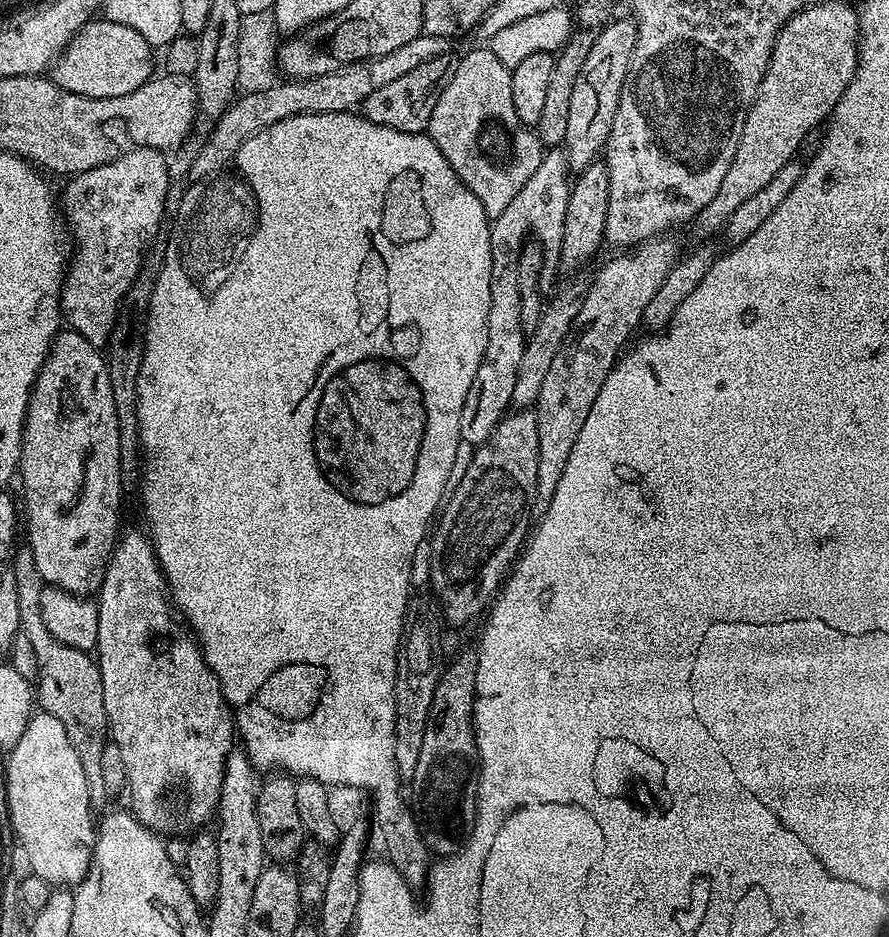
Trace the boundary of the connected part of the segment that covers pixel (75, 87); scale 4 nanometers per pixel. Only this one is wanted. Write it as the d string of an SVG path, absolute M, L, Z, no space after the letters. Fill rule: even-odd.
M93 18L84 24L82 30L78 30L72 41L64 47L64 51L50 69L50 79L58 86L62 86L62 90L70 90L70 94L82 94L95 100L118 98L122 94L138 90L138 86L153 79L152 52L153 45L148 44L146 38L138 34L138 30L130 30L130 26L122 26L107 18Z

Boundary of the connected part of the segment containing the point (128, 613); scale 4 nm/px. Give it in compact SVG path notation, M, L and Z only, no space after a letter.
M128 532L125 536L123 533L112 549L112 559L98 593L98 642L94 656L100 665L110 740L114 748L116 744L128 779L130 811L142 826L169 838L183 832L195 833L215 817L224 763L234 750L234 721L218 678L204 661L204 651L195 635L188 630L172 632L178 616L170 599L168 581L164 579L151 539L140 532Z

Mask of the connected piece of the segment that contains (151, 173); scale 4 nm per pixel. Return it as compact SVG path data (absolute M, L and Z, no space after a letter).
M131 147L118 158L114 158L110 162L106 162L102 166L94 166L94 170L86 170L78 172L75 176L67 181L68 184L64 188L64 196L62 192L62 202L66 204L66 212L62 214L62 220L65 225L70 224L69 229L72 231L73 239L78 240L78 244L74 246L74 253L69 263L68 270L64 275L64 285L61 288L61 311L63 319L66 321L67 327L73 332L82 334L82 338L86 338L86 342L97 346L107 345L111 337L112 328L115 326L117 316L120 310L120 303L123 295L126 294L134 282L135 276L142 266L143 256L147 252L157 237L161 235L160 223L164 220L164 207L168 204L168 164L164 161L165 153L159 148L134 148Z

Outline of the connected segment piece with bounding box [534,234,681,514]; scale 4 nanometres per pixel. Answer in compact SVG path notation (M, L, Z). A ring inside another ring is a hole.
M668 234L657 236L631 250L621 251L616 254L620 256L606 261L597 270L592 285L587 285L584 301L572 323L572 332L558 354L554 354L554 362L542 382L542 390L538 390L534 405L538 422L538 482L534 501L537 513L543 514L550 506L562 470L566 470L570 450L574 450L574 442L578 442L578 434L582 434L590 406L594 406L594 398L598 398L598 390L602 390L602 382L606 382L612 367L625 351L632 331L641 327L646 305L654 294L658 294L658 286L662 286L666 274L670 274L681 255L672 238Z

